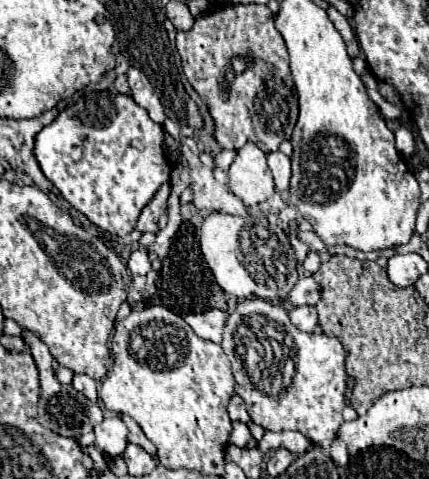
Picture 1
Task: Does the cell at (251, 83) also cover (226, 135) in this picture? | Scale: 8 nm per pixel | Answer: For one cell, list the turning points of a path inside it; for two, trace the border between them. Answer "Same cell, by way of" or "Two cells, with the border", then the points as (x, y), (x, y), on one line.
Same cell, by way of (241, 108), (232, 133)

